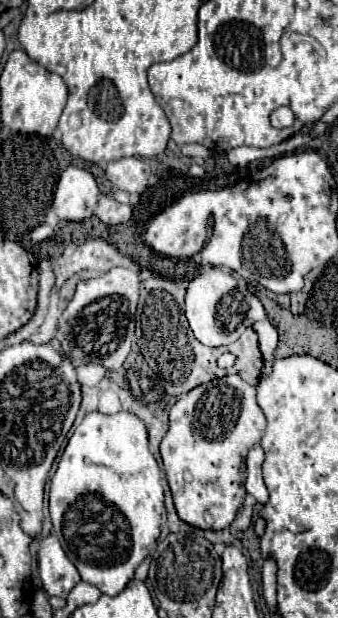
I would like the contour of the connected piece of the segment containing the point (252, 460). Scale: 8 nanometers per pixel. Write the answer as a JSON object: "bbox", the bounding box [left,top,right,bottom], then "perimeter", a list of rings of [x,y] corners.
{"bbox":[246,445,268,503],"perimeter":[[[254,445],[246,457],[246,493],[252,495],[258,503],[268,501],[268,491],[262,481],[262,461],[264,451],[260,445]]]}

